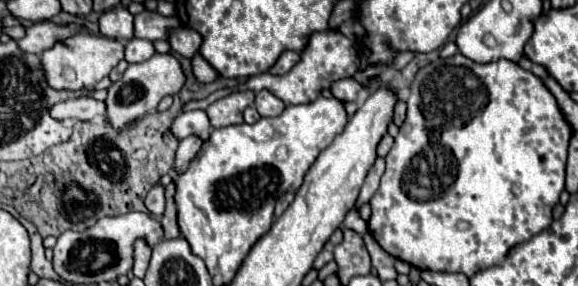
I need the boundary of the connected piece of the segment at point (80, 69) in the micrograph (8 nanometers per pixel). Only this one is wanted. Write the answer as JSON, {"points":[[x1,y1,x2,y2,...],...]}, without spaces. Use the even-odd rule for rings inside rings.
{"points":[[74,35,64,43,54,45,52,49,44,51,40,55,42,61,42,69,46,71,48,77,48,85,52,85,54,89,92,89,102,77,108,77,108,73,124,59,124,43,116,41,116,39,108,39,102,35],[72,69,74,71,74,79,68,81,64,77,64,71]]}

